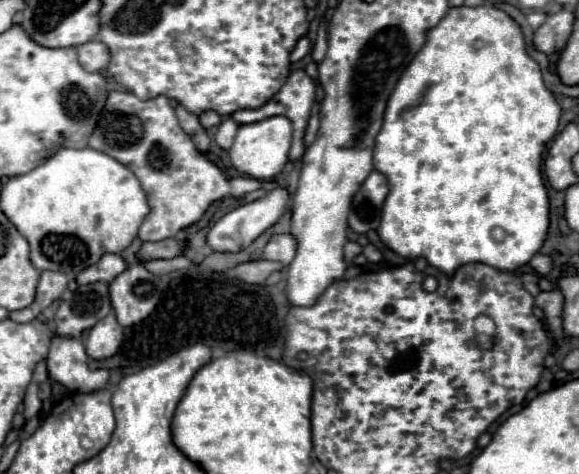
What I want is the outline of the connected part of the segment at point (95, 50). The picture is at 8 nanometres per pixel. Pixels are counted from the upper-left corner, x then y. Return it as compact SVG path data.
M90 40L90 42L78 46L78 60L80 60L82 68L86 68L88 72L100 72L108 66L110 52L108 52L106 44L102 44L100 40Z

